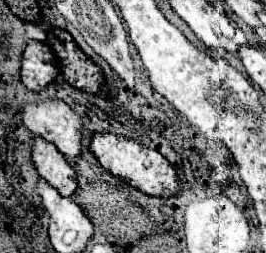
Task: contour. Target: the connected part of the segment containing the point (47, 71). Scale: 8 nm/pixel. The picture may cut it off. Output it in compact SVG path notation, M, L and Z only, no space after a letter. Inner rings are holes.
M30 40L22 54L22 82L32 92L42 92L48 84L54 84L60 76L60 66L56 64L46 42Z

